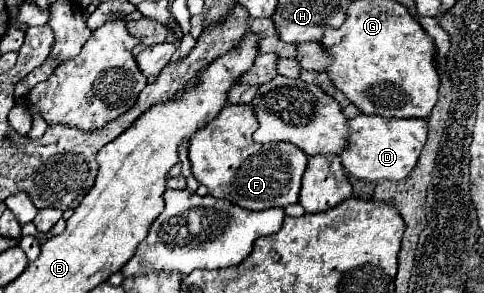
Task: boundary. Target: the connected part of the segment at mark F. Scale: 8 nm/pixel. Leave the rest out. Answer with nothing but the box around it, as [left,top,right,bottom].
[189,105,307,211]

